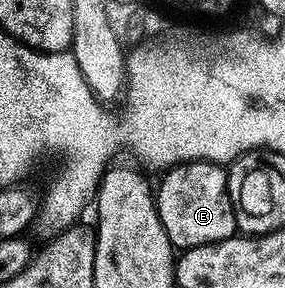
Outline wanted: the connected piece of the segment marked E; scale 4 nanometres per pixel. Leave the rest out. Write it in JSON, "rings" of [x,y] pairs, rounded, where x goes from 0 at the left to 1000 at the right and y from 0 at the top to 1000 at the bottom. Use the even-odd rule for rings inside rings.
{"rings":[[[716,559],[628,566],[568,608],[579,611],[565,622],[565,653],[554,663],[547,653],[544,701],[572,795],[611,861],[660,865],[821,826],[839,750],[804,694],[804,611],[779,569]]]}

